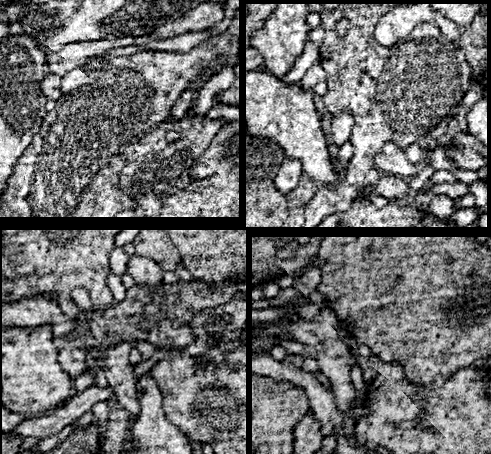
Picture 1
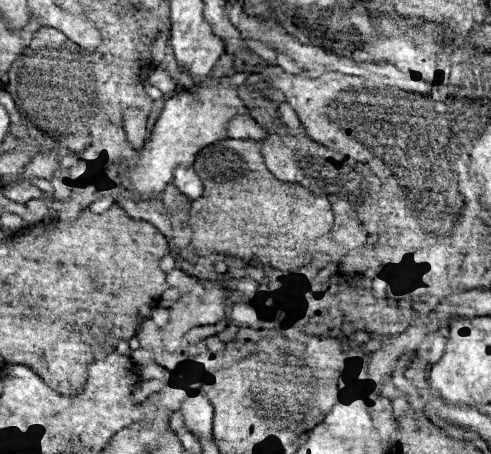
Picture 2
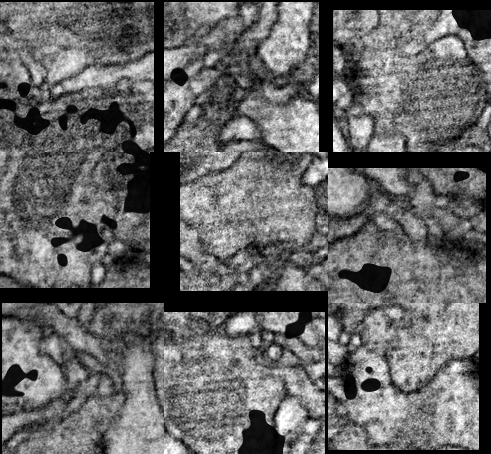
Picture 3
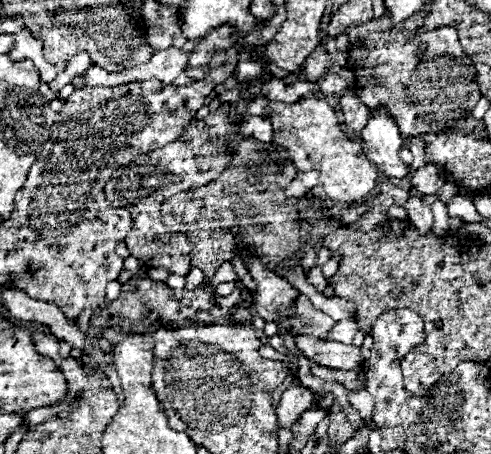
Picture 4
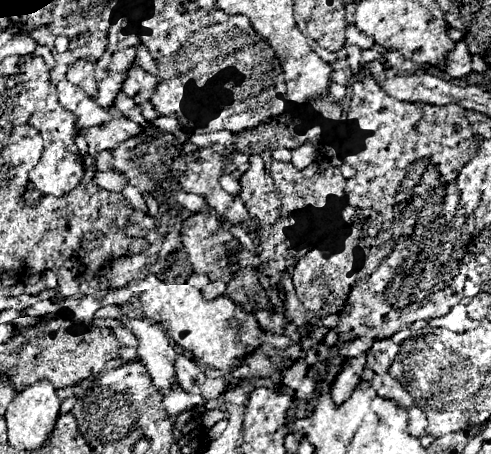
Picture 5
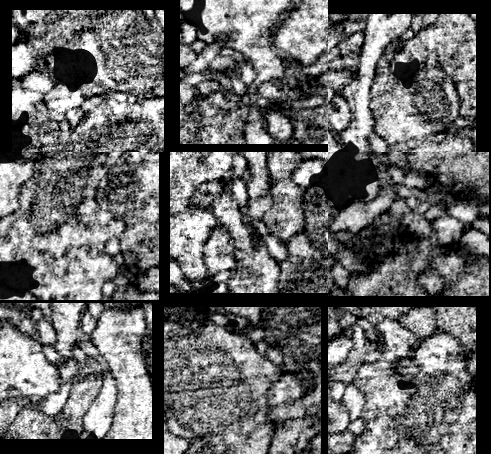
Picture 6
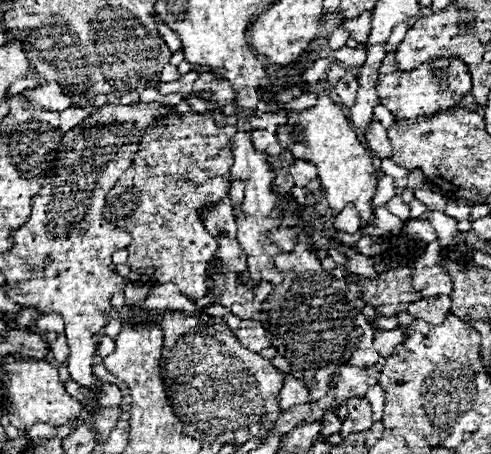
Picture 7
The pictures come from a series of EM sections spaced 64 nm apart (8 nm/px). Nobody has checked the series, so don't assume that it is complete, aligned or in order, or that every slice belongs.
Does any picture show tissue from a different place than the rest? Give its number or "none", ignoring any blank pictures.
none

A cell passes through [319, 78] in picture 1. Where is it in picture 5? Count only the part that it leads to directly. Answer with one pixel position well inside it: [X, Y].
[212, 388]

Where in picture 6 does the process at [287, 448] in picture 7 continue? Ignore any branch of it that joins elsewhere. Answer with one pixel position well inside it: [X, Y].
[283, 450]

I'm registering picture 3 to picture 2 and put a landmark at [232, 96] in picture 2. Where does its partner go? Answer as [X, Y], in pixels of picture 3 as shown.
[249, 98]

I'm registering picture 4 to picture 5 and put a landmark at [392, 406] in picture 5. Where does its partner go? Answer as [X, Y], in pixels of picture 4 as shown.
[169, 14]

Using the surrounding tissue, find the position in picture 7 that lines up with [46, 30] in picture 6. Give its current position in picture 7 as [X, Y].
[38, 29]

